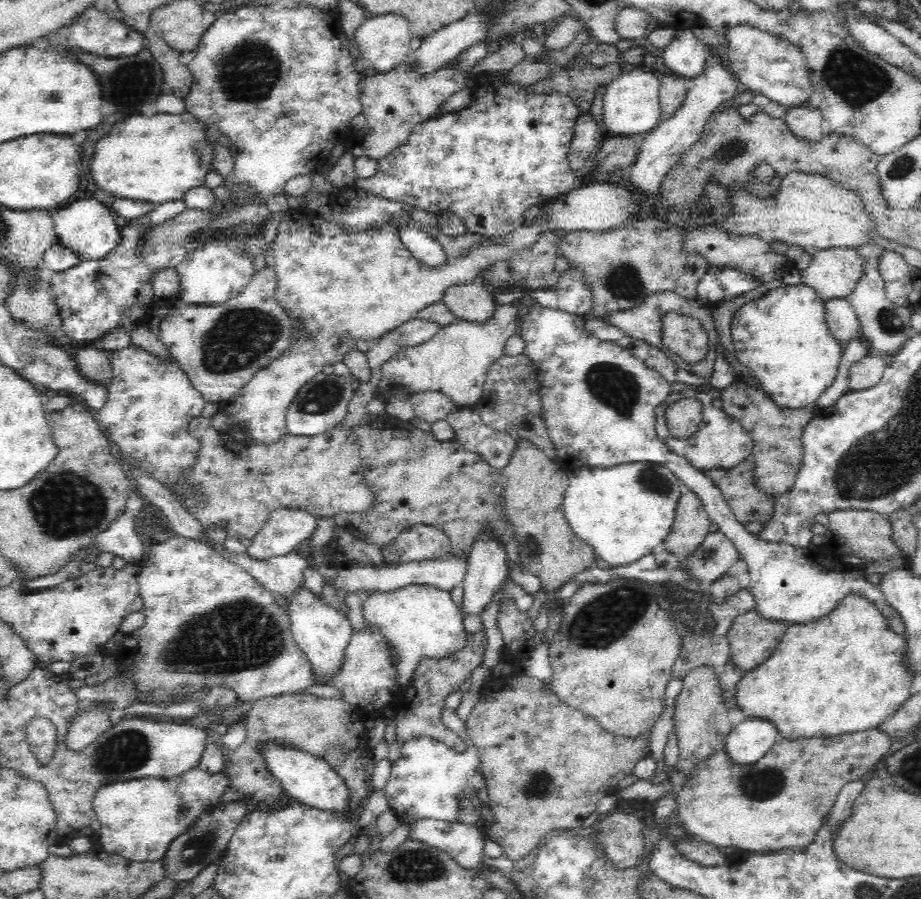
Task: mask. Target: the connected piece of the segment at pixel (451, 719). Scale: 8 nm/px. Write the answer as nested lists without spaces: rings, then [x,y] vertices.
[[[449,708],[444,710],[442,720],[450,730],[465,741],[467,747],[458,751],[445,741],[426,735],[414,735],[410,740],[401,743],[402,757],[392,762],[391,776],[384,795],[388,809],[396,811],[402,822],[418,823],[424,820],[454,822],[458,812],[458,805],[455,802],[457,794],[466,789],[471,796],[472,791],[477,792],[484,784],[480,773],[477,772],[480,771],[477,748],[469,739],[466,724]]]

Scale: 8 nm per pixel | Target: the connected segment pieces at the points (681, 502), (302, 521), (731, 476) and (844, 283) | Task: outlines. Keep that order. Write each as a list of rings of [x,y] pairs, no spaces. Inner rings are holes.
[[[683,489],[678,497],[670,532],[663,540],[662,547],[683,556],[691,553],[709,533],[710,520],[698,494],[690,489]]]
[[[275,506],[251,536],[246,552],[258,559],[284,554],[310,538],[316,525],[316,516],[306,510]]]
[[[751,455],[743,464],[722,470],[722,476],[709,478],[721,490],[738,522],[754,520],[766,524],[773,511],[774,500],[764,496],[755,485],[756,462]]]
[[[852,247],[817,250],[810,255],[808,264],[799,270],[800,283],[814,288],[826,303],[828,300],[848,299],[861,275],[859,256]]]

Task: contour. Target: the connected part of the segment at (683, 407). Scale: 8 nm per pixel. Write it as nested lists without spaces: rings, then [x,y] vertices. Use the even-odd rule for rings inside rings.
[[[682,398],[665,408],[667,430],[677,439],[690,438],[700,426],[703,410],[693,398]]]

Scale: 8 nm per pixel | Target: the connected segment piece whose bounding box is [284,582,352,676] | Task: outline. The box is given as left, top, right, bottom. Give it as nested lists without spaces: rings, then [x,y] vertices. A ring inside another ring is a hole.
[[[303,582],[289,592],[284,600],[286,600],[286,608],[288,608],[293,639],[322,676],[333,676],[341,659],[342,649],[347,644],[352,632],[349,620],[336,608],[328,606],[322,593],[310,590]]]

